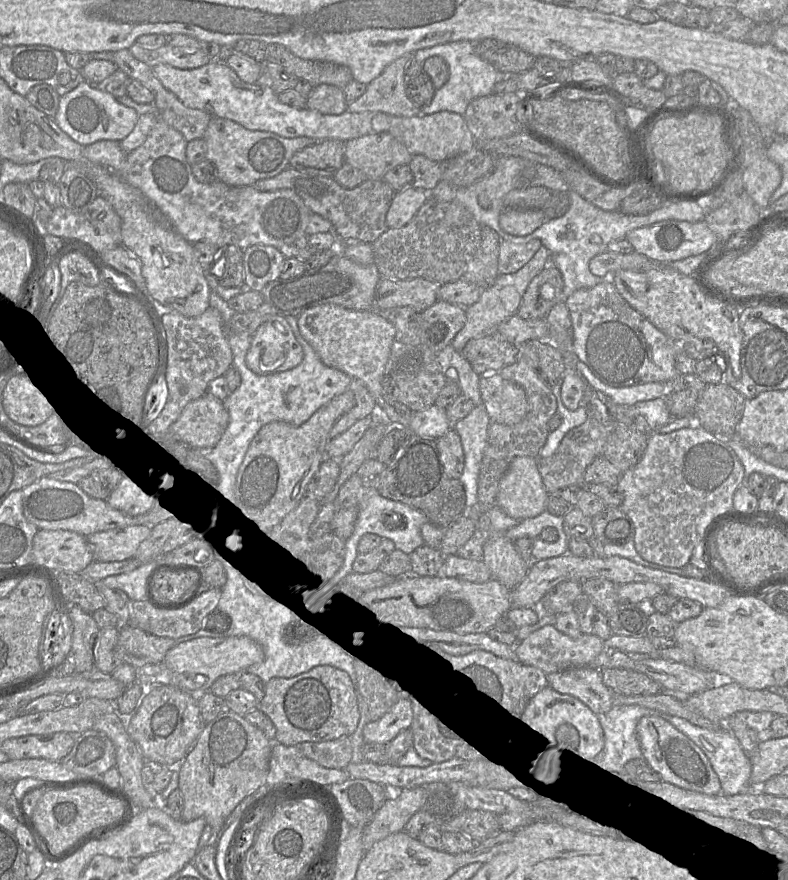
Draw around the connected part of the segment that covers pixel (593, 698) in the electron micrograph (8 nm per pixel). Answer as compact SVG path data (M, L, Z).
M594 666L570 668L546 675L548 686L583 702L595 715L608 713L614 693L605 686L601 670Z

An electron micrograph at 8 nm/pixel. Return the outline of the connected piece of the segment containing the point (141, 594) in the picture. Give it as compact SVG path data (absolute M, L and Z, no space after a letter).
M155 558L130 572L106 577L102 582L109 588L125 592L131 601L145 600L148 575L161 562Z

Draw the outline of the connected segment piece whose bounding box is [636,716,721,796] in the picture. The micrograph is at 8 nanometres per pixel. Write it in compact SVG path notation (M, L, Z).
M644 716L639 720L636 729L643 756L649 763L651 770L661 777L663 784L688 793L705 796L717 796L721 794L720 781L707 756L696 744L677 730L670 722L659 716Z

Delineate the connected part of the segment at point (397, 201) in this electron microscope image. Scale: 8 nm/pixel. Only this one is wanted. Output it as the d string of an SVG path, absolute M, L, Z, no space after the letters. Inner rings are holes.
M413 185L395 192L386 215L388 228L405 226L428 199L428 193Z

